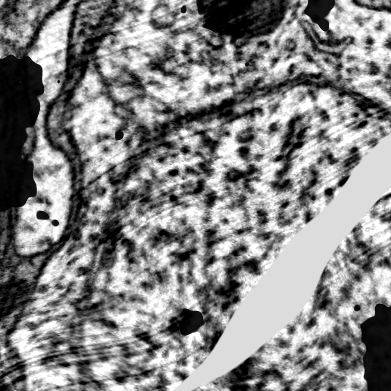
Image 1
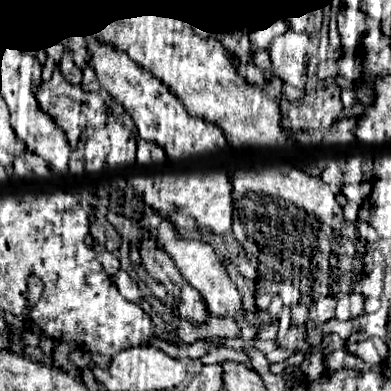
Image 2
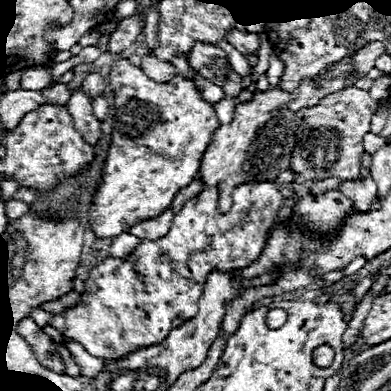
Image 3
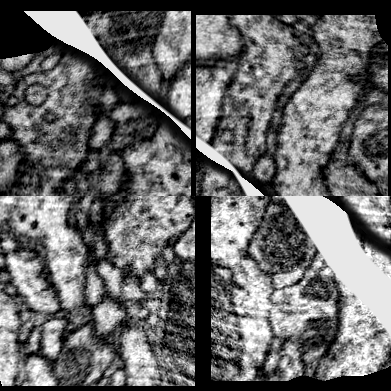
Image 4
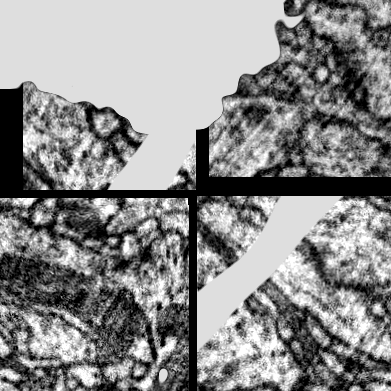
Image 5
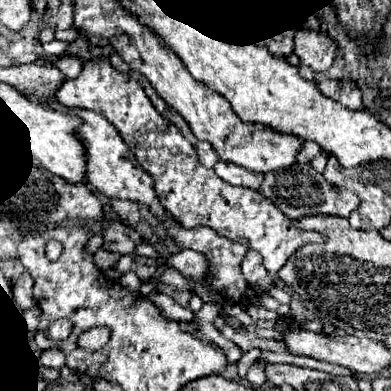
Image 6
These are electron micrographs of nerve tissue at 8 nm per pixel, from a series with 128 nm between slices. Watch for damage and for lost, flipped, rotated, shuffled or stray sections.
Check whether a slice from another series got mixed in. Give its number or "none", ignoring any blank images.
1

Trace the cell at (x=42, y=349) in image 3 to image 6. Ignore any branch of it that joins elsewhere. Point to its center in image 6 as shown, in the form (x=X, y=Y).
(x=11, y=7)

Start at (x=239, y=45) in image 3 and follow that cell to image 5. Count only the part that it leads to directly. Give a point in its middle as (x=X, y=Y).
(x=131, y=249)

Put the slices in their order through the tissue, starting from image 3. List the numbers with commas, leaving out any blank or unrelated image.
3, 5, 2, 6, 4

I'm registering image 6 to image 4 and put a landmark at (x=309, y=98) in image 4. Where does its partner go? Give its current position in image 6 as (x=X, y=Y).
(x=164, y=77)

